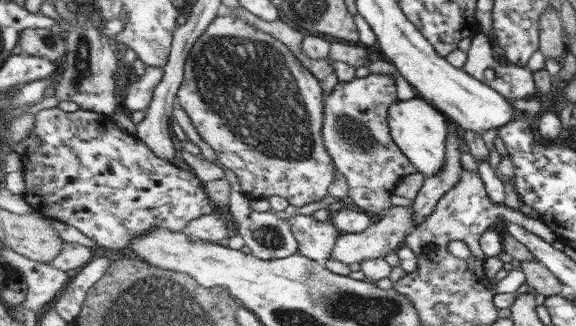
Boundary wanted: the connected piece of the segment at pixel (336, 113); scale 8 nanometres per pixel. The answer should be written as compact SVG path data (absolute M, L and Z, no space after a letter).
M372 73L362 78L354 77L348 83L338 83L332 94L326 97L326 123L323 126L326 148L329 148L335 166L348 182L348 196L354 202L353 207L369 214L378 214L377 218L388 214L393 207L390 198L403 177L419 171L396 144L389 126L390 107L398 100L395 76Z

